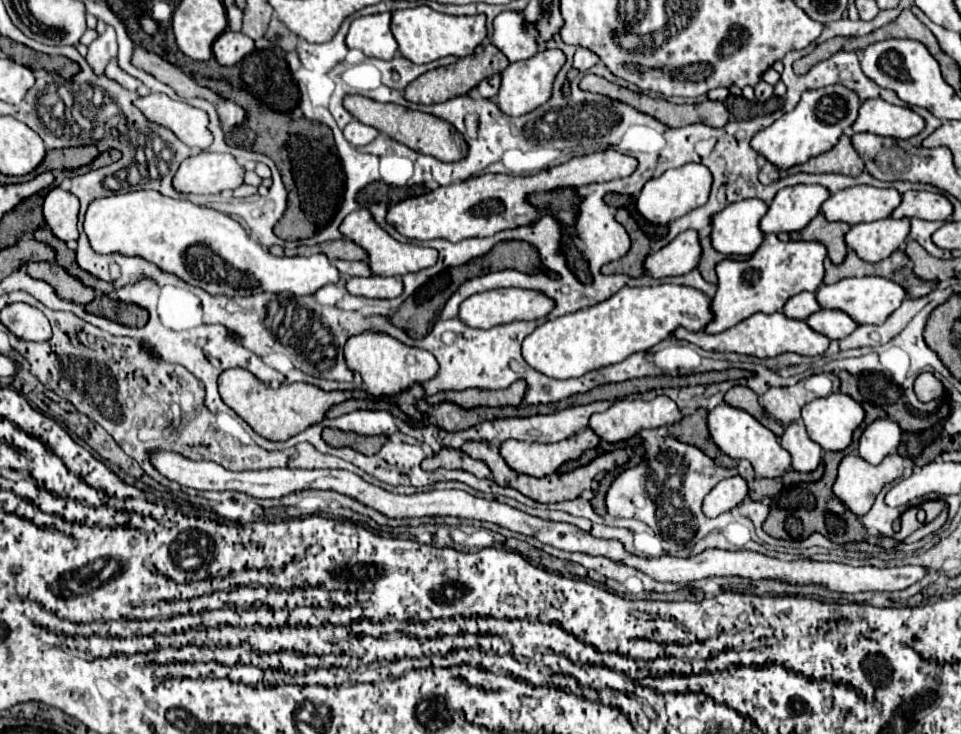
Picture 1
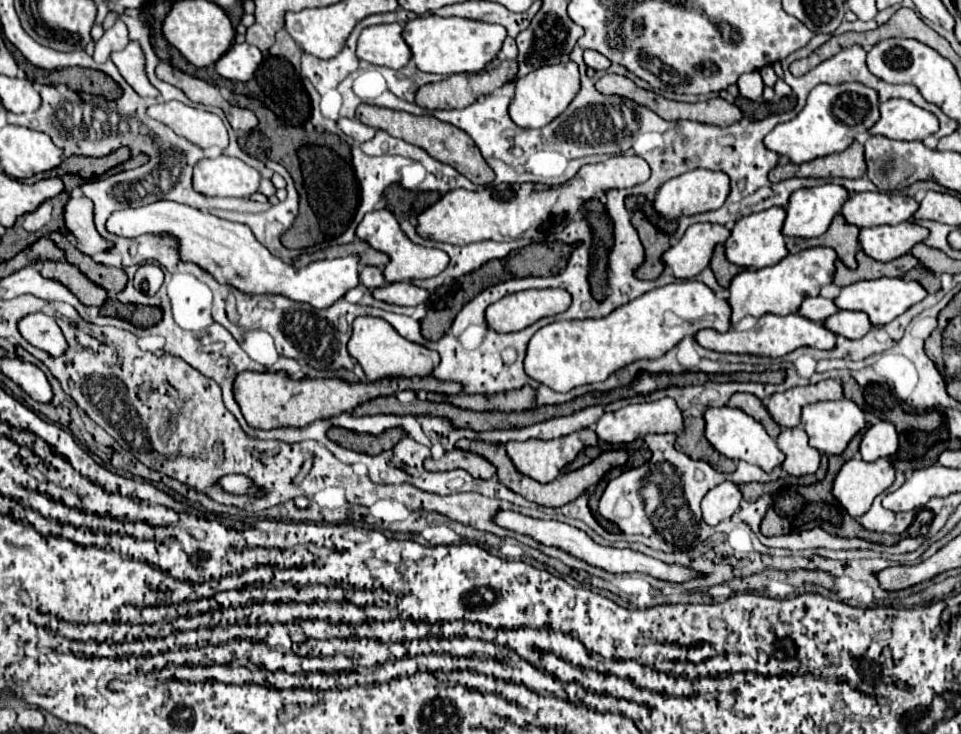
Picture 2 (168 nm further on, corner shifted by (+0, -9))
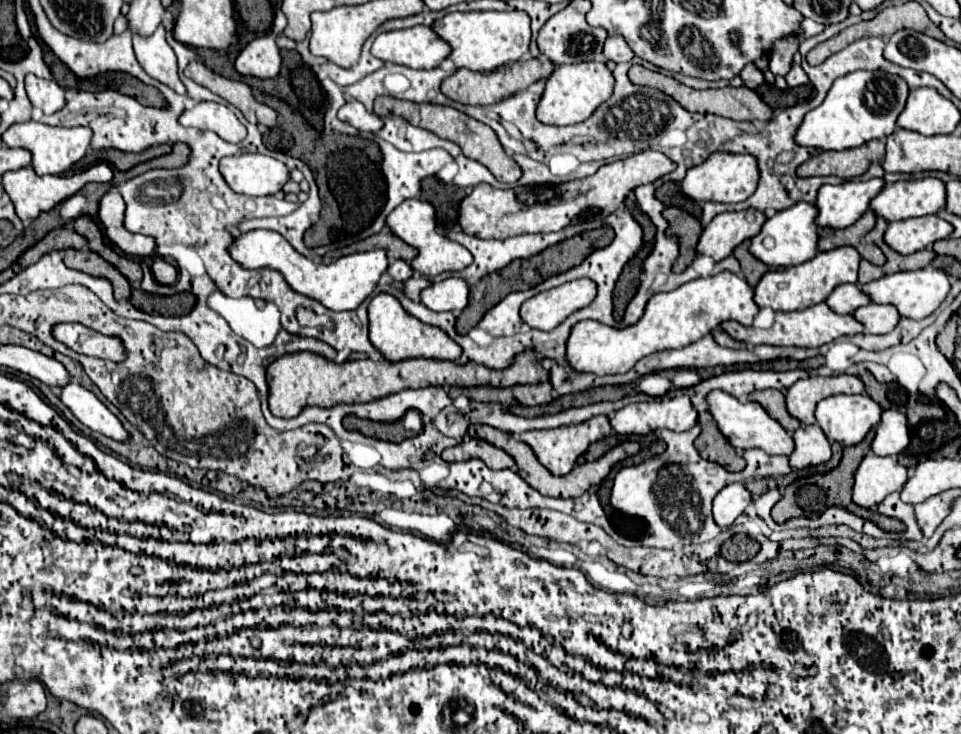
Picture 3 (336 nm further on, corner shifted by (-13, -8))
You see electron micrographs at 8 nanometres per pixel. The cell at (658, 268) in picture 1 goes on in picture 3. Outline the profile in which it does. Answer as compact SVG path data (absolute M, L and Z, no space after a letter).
M741 210L741 212L723 212L717 214L701 232L695 252L699 256L711 256L713 260L723 260L739 246L743 240L759 234L765 216L759 210Z

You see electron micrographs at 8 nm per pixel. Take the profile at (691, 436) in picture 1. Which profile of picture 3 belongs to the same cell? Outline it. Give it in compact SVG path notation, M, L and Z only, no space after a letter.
M711 416L701 418L701 434L695 440L695 448L705 460L721 464L725 470L737 472L745 468L745 460L735 452L727 438L719 432L717 422Z

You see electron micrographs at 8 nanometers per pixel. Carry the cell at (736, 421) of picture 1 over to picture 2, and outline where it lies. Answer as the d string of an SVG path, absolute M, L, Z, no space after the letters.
M724 405L724 407L708 407L704 411L704 421L706 421L706 439L724 457L734 459L734 461L740 461L740 459L748 461L752 465L762 467L764 471L772 471L774 467L782 465L784 453L778 449L776 441L766 433L766 429L758 421L754 421L742 409L732 409L728 405Z

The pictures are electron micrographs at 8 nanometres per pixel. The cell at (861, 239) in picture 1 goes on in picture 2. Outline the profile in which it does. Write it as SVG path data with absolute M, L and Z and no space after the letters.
M904 221L900 225L868 227L860 231L860 247L878 261L892 261L906 255L916 243L922 243L930 231L914 221Z

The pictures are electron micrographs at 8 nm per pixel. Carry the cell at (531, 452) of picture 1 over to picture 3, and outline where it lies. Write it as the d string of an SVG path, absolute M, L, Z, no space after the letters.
M593 416L591 420L577 424L577 426L565 426L565 428L553 428L553 430L531 430L531 432L523 432L521 440L525 444L531 446L531 450L535 452L537 460L555 476L565 476L573 470L577 458L587 450L589 444L603 440L611 436L611 426L609 420L605 416Z

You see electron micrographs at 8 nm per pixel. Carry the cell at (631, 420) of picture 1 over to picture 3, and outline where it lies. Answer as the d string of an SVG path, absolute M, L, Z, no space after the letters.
M687 394L675 396L675 398L659 398L659 400L651 400L651 402L639 402L639 404L629 404L621 410L615 412L615 416L611 418L611 427L617 434L625 436L625 434L649 434L657 428L669 428L673 432L683 432L689 430L697 424L697 412L691 404L691 400L687 398Z

